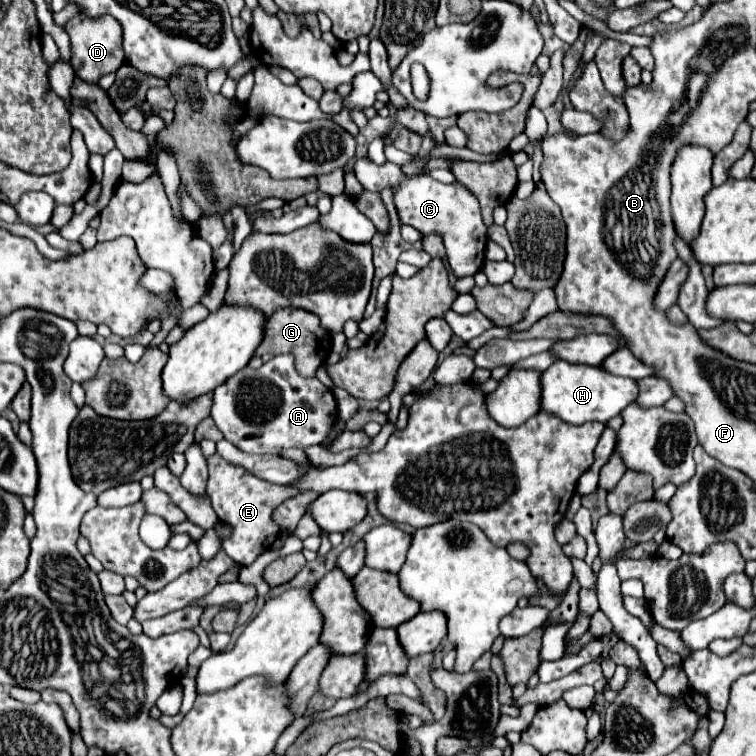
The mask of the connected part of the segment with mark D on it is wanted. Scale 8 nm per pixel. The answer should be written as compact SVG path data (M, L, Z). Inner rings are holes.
M76 15L66 23L66 31L72 41L72 53L74 53L74 63L72 69L74 73L88 81L96 83L102 75L106 73L116 73L116 69L124 63L124 51L122 51L122 27L110 17L102 19L82 19L82 15Z

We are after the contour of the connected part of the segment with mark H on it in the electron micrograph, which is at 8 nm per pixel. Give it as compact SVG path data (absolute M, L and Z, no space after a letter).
M556 361L542 375L542 411L552 411L566 423L582 425L588 421L608 423L608 419L622 413L624 407L634 403L638 397L638 381L628 377L616 377L604 367L574 365L568 361Z

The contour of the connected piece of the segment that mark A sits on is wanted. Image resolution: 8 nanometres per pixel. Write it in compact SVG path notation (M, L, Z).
M276 355L260 369L244 367L226 383L214 389L212 419L224 433L224 439L234 443L244 453L278 455L290 447L320 445L338 419L334 393L316 377L306 379L294 367L294 355Z

